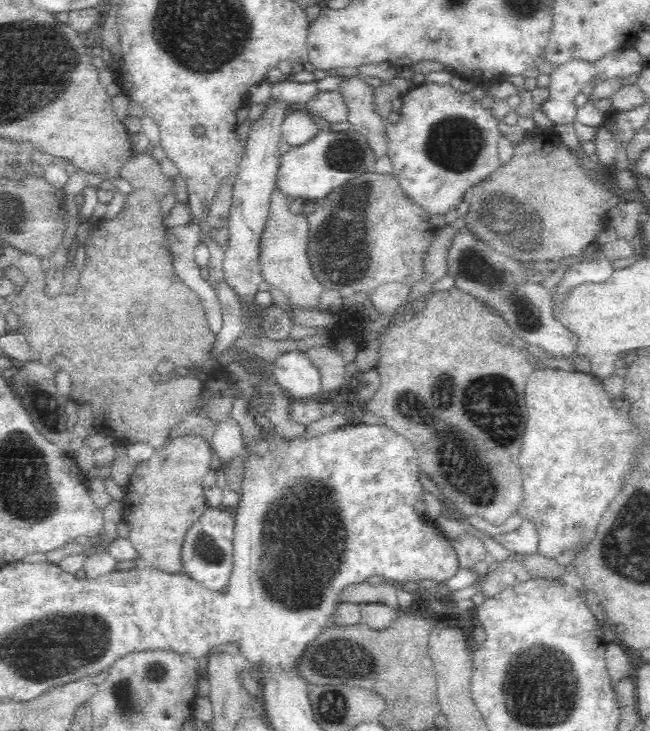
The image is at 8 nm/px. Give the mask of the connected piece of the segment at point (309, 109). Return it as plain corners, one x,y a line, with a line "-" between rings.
336,90
324,91
316,94
306,103
304,110
312,117
320,117
330,124
347,122
348,110
344,99

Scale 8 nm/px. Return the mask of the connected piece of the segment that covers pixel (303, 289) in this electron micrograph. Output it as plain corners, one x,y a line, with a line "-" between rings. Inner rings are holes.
274,187
269,198
269,213
260,235
259,265
263,280
274,290
280,290
288,298
292,306
300,310
313,311
317,306
320,294
325,290
320,279
314,275
310,263
309,244
310,229
307,214
293,214
288,207
287,194

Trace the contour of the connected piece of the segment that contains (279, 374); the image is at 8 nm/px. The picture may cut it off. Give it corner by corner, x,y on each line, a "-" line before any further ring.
291,351
270,365
275,383
291,400
307,400
320,392
320,375
305,354

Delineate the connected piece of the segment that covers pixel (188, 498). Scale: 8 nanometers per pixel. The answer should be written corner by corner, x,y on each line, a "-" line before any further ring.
176,436
165,440
148,460
132,465
122,496
122,520
130,529
128,540
140,553
145,566
167,573
178,572
184,533
207,507
203,478
214,466
210,451
198,436

